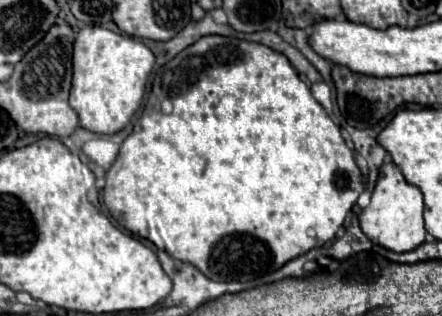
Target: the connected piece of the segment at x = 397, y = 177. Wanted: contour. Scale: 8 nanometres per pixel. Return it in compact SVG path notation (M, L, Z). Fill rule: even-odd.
M384 162L380 166L378 182L370 196L370 204L358 212L358 220L360 220L362 232L374 244L384 246L392 252L410 252L426 240L422 212L424 212L422 192L404 180L402 172L394 162Z

